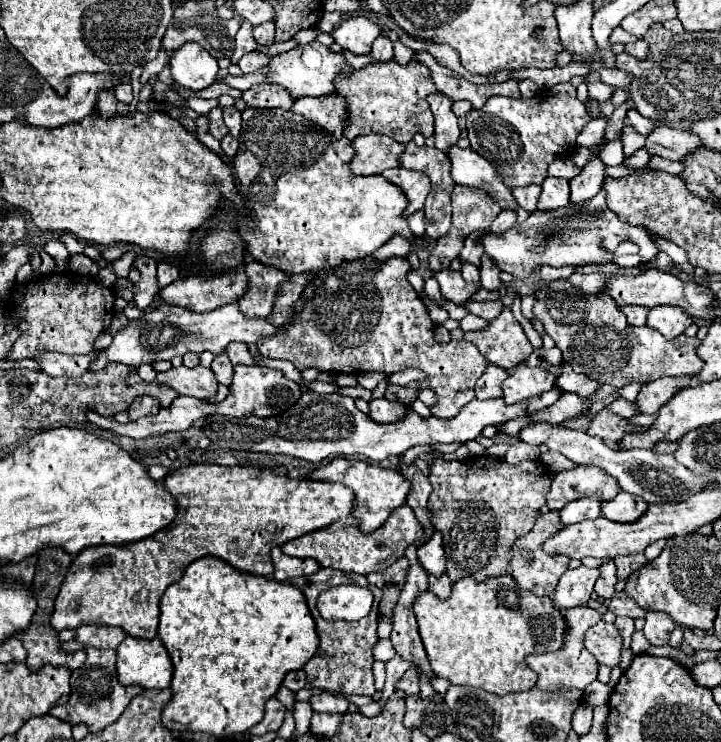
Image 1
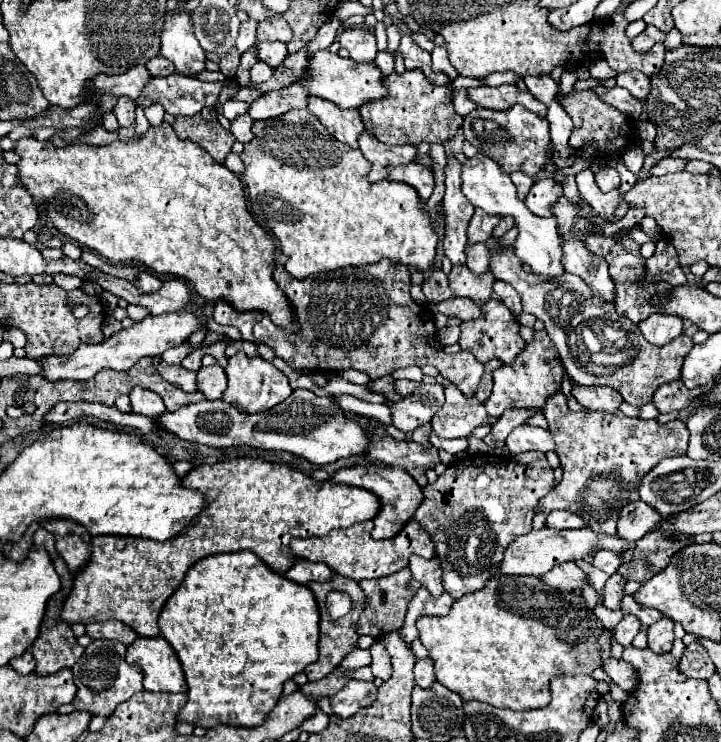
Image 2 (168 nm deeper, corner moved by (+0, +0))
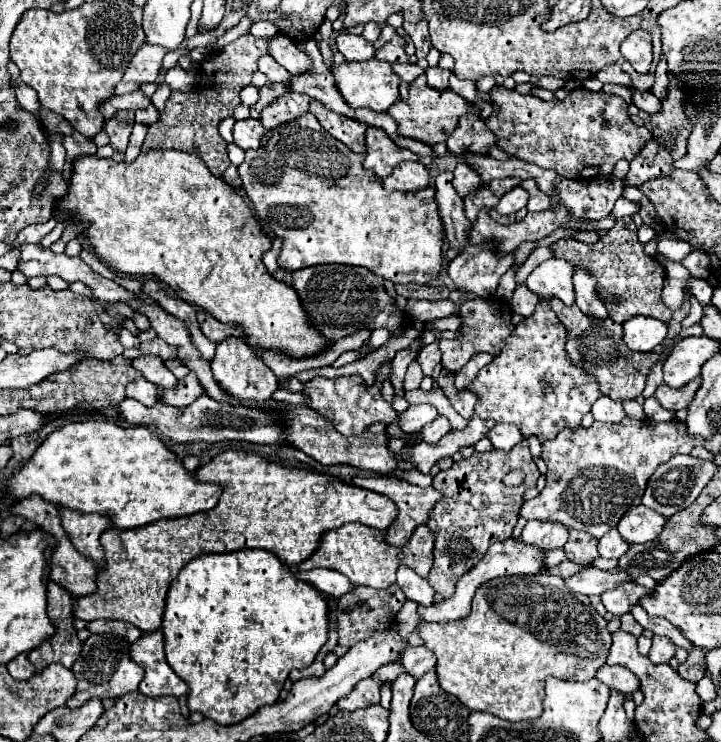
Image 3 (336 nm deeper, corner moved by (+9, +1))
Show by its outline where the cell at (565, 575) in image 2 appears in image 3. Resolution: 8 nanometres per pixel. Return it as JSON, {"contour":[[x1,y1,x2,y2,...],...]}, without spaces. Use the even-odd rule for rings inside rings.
{"contour":[[586,568,586,570,570,576,570,578,564,578,564,584,572,592,580,592,586,596,592,596,592,594,600,596,604,590,610,590,624,580,632,580,632,578,626,572,618,572,618,570,604,572,598,568]]}

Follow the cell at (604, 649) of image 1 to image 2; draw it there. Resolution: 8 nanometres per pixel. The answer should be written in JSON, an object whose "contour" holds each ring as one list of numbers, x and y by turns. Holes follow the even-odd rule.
{"contour":[[603,631,603,637,601,637,601,659,603,659,603,671,611,677,613,683,617,683,621,689,625,691,635,691,637,687,637,673,633,669,633,665,625,663,623,659,611,659,609,657,609,637,611,637,611,631]]}

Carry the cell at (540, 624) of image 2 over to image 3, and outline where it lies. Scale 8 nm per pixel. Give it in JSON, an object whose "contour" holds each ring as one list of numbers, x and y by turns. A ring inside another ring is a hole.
{"contour":[[534,574,534,576,508,576,508,578,494,578,488,580,486,584,482,584,472,600,472,610,466,618,462,620,450,620,450,622,420,622,418,626,418,634,424,642,424,646,428,646,430,650,434,650,436,654,436,676,438,676,438,684,442,690,454,694,466,708,470,710,482,710,482,712,490,712,494,716,500,716,504,720,510,722,520,722,526,718,538,718,542,714,542,702,544,702,544,678,546,676,554,676,560,680,578,680,578,682,586,682,590,678,594,678,596,670,606,662,608,650,610,650,610,632,606,630,606,620,594,610,594,606,590,604,590,600,582,594,572,594,566,586,564,580,560,576,552,576,552,574]]}

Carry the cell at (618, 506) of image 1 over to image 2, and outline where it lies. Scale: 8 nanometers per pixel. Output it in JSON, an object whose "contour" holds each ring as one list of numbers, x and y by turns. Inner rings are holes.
{"contour":[[637,501,637,503,631,503,629,507,623,507,619,525,617,525,617,535,625,539,629,545,633,545,639,537,655,529,661,521,663,521,661,513,657,513,645,501]]}

